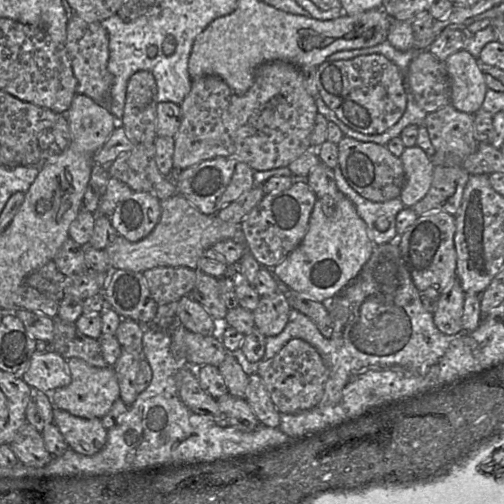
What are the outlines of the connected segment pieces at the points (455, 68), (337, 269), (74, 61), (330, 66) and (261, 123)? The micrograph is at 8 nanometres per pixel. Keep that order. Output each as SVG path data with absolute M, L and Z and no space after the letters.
M466 50L450 55L445 61L451 89L451 104L467 114L480 109L488 89L478 59Z
M338 190L336 195L317 199L303 240L272 272L289 289L323 302L337 296L359 275L374 246L355 205Z
M72 13L67 24L65 49L77 80L76 92L88 96L100 106L108 109L113 76L108 71L109 39L100 23L88 23Z
M381 54L360 55L348 60L325 61L316 68L319 96L346 126L366 135L379 135L393 127L407 106L399 68Z
M268 62L260 65L253 85L243 95L235 94L227 83L215 75L205 75L192 81L190 92L182 101L181 123L174 136L174 168L184 170L205 160L225 157L240 160L254 171L267 171L288 165L312 149L310 135L318 113L315 99L306 91L303 71L288 62Z

